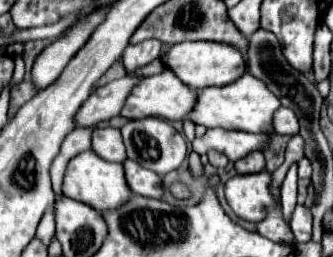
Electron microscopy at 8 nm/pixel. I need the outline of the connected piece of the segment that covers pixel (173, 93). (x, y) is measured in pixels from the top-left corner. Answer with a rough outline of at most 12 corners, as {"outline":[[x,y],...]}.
{"outline":[[174,72],[144,78],[126,118],[184,120],[198,100]]}

